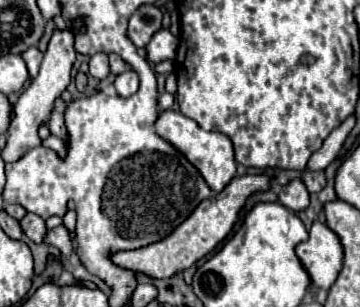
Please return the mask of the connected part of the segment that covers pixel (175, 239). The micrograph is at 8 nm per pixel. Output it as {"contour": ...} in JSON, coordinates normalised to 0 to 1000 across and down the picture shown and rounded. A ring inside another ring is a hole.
{"contour":[[[656,573],[639,586],[639,599],[606,625],[589,645],[561,651],[544,684],[461,775],[450,775],[444,788],[411,795],[400,808],[378,808],[378,814],[333,814],[317,821],[306,834],[306,847],[350,879],[367,886],[394,886],[417,906],[472,906],[517,873],[528,873],[544,847],[556,847],[561,834],[572,834],[578,821],[589,821],[600,808],[606,788],[617,788],[628,775],[628,762],[644,749],[667,678],[678,671],[683,645],[711,625],[711,619],[744,619],[750,606],[750,580],[744,573]]]}

